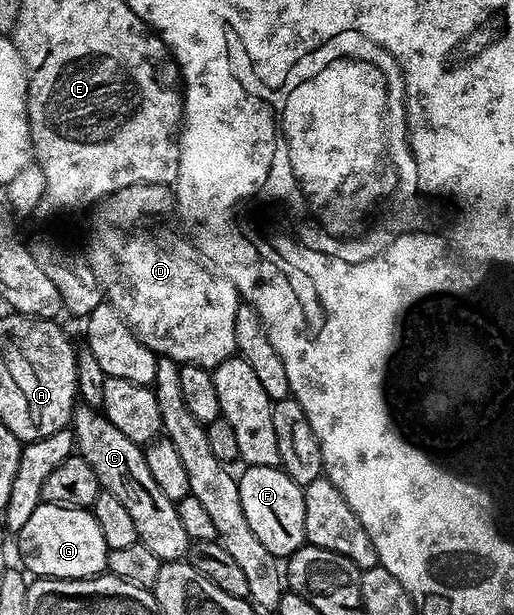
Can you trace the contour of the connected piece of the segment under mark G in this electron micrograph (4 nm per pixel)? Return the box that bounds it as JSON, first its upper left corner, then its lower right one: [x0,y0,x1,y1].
[16,503,108,580]

